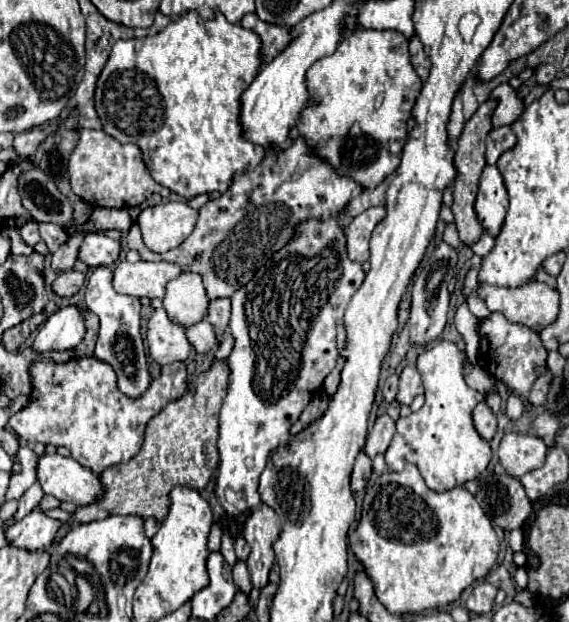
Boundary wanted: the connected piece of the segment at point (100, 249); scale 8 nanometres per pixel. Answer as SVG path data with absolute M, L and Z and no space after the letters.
M88 233L78 259L82 259L88 267L96 269L96 267L106 267L112 265L120 255L120 243L106 237L106 235L96 235L96 233Z

